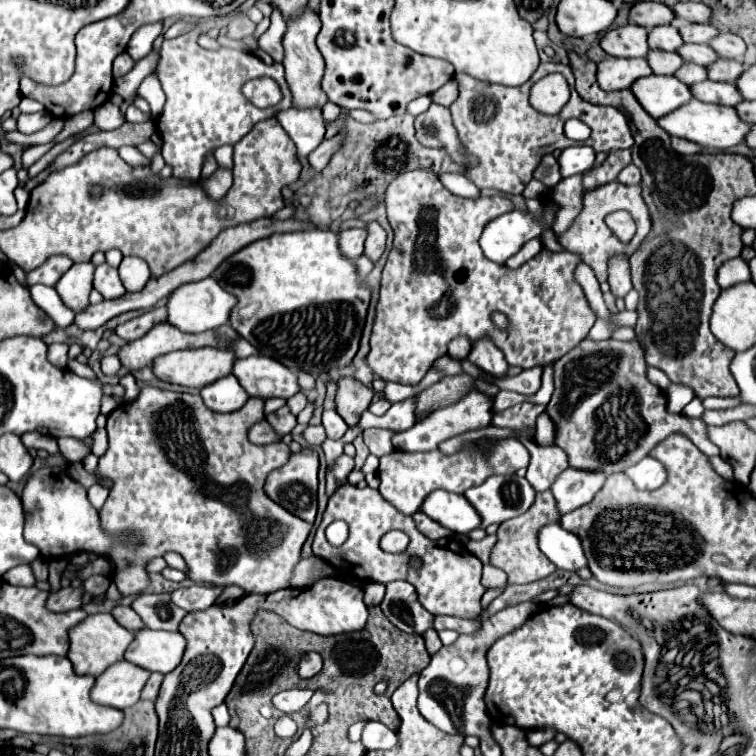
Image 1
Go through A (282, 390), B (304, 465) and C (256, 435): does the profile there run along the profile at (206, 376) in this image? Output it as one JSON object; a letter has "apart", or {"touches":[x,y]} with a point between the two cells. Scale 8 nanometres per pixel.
{"A":{"touches":[233,365]},"B":"apart","C":"apart"}

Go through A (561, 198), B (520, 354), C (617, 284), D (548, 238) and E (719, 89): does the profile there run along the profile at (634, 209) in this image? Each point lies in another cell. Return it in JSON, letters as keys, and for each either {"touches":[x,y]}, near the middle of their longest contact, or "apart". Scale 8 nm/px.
{"A":{"touches":[576,216]},"B":{"touches":[576,253]},"C":{"touches":[609,261]},"D":{"touches":[559,243]},"E":"apart"}

